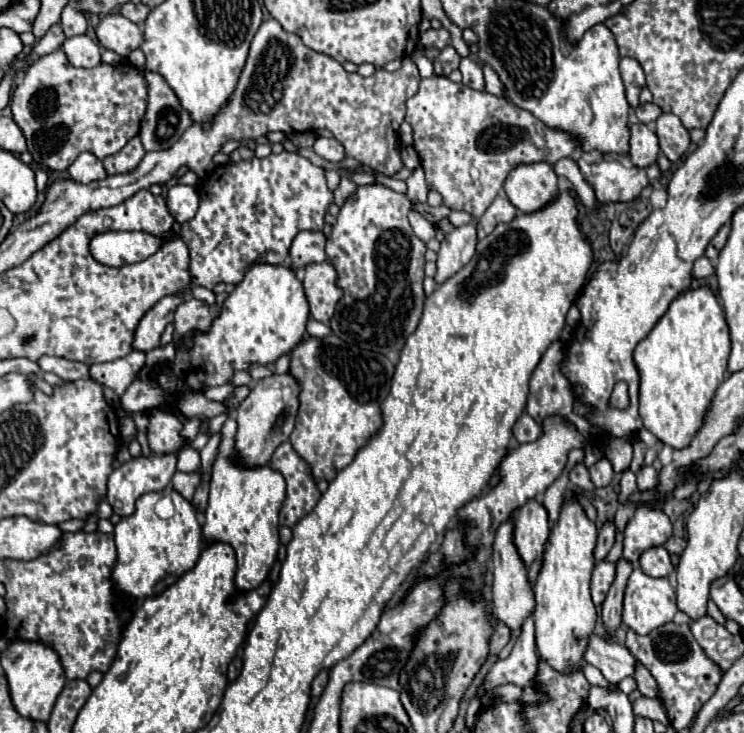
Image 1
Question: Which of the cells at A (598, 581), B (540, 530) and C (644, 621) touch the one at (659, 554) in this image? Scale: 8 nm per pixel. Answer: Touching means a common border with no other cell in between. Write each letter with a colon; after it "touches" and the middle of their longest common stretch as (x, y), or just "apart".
A: apart
B: apart
C: touches (651, 575)

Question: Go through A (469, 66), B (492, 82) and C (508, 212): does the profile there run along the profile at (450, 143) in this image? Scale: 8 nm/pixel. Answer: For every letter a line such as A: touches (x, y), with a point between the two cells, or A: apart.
A: touches (472, 87)
B: touches (494, 94)
C: touches (488, 206)

